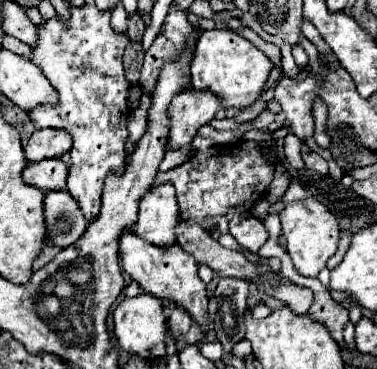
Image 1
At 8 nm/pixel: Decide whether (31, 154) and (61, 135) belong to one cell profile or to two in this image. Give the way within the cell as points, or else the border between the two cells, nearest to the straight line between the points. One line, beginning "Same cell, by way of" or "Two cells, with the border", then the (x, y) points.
Same cell, by way of (40, 150)

